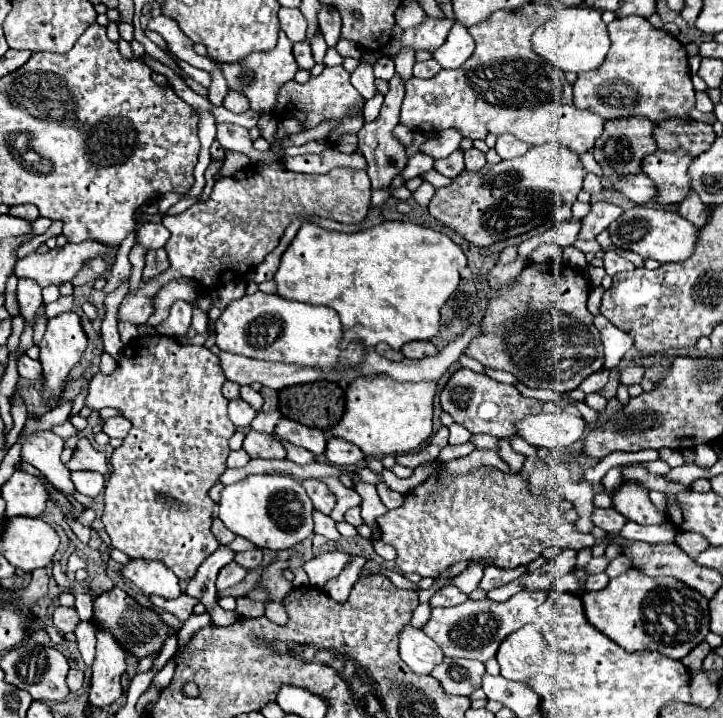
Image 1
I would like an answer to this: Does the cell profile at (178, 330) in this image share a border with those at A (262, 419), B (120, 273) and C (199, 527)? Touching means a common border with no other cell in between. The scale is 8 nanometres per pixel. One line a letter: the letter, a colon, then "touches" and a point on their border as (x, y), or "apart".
A: apart
B: apart
C: touches (168, 335)

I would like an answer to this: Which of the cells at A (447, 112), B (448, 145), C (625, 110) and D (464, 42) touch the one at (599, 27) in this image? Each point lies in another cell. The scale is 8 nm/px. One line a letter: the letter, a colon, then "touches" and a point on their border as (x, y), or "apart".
A: touches (537, 53)
B: apart
C: touches (606, 54)
D: apart

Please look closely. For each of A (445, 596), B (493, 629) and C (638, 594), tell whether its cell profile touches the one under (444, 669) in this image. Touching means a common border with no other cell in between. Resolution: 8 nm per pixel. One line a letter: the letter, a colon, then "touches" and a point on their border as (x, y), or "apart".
A: apart
B: touches (464, 658)
C: apart

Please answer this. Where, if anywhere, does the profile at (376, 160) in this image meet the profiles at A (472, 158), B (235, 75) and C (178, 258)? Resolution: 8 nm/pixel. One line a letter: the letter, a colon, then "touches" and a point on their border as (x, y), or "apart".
A: apart
B: apart
C: touches (369, 179)

